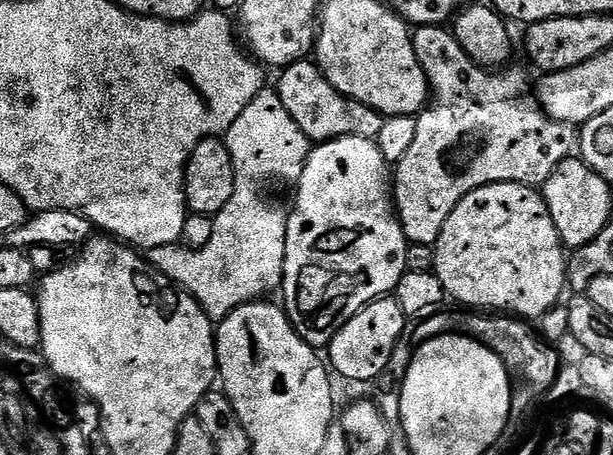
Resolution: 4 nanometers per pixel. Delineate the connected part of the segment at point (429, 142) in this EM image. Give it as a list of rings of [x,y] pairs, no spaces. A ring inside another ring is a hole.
[[[442,26],[417,27],[412,37],[414,55],[426,73],[432,97],[418,118],[416,136],[412,136],[408,152],[393,167],[392,206],[407,243],[433,246],[444,228],[444,220],[448,220],[452,208],[468,192],[501,182],[542,187],[559,164],[571,157],[576,146],[576,130],[547,118],[532,97],[532,82],[530,86],[524,71],[502,68],[495,72],[478,65],[460,48],[453,33]]]

